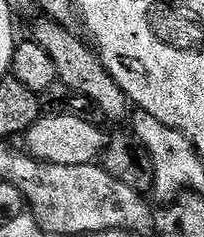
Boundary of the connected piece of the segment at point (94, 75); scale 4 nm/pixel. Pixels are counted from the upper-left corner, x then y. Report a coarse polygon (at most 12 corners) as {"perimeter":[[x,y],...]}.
{"perimeter":[[46,16],[30,37],[59,82],[109,121],[129,99],[86,41]]}

